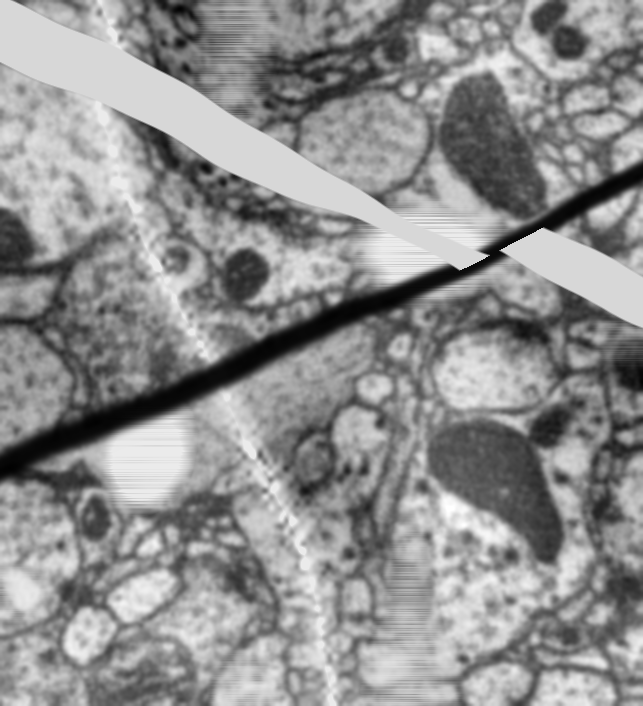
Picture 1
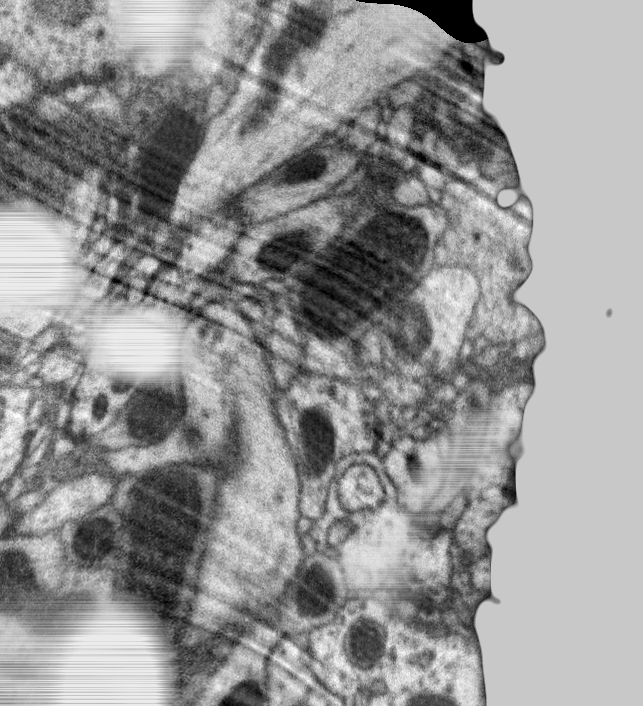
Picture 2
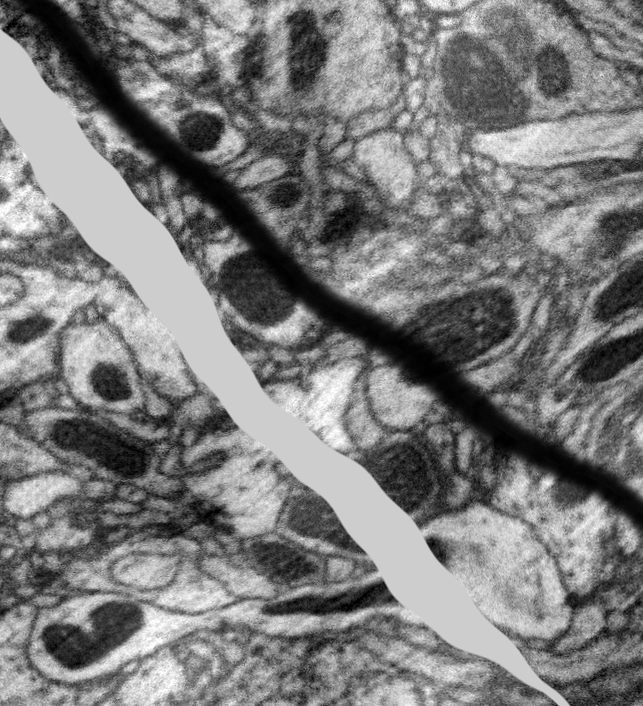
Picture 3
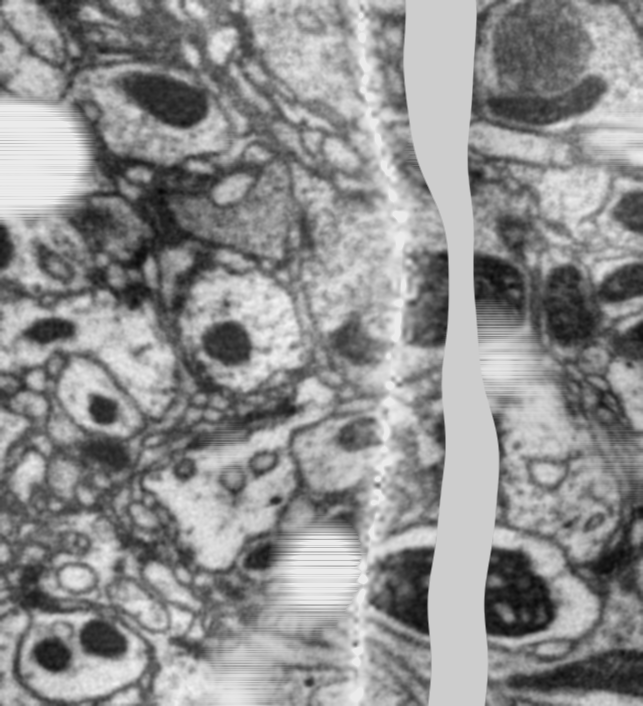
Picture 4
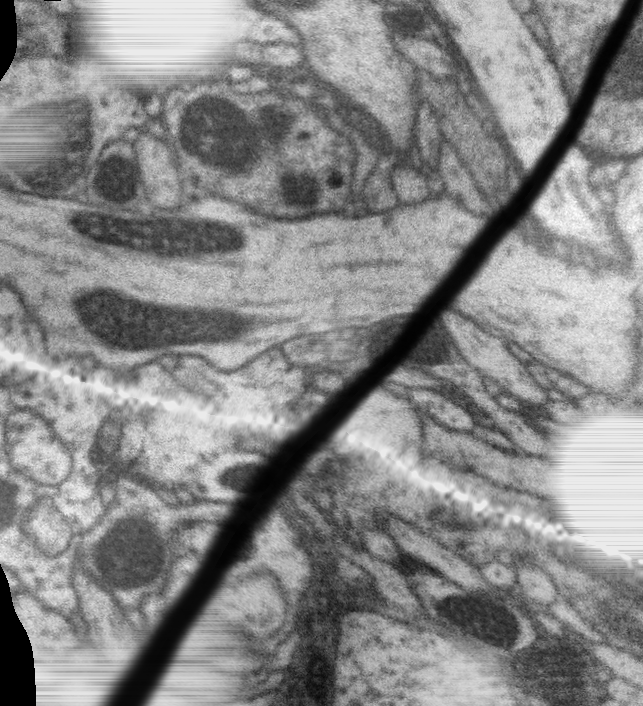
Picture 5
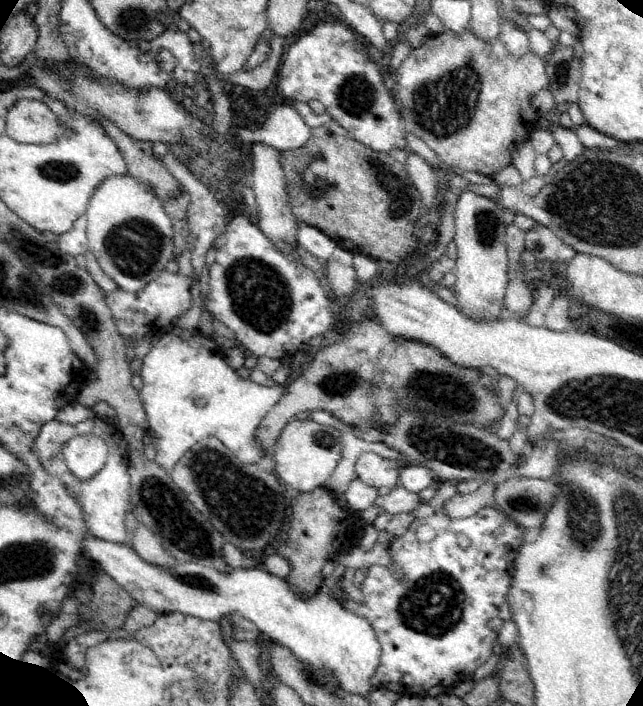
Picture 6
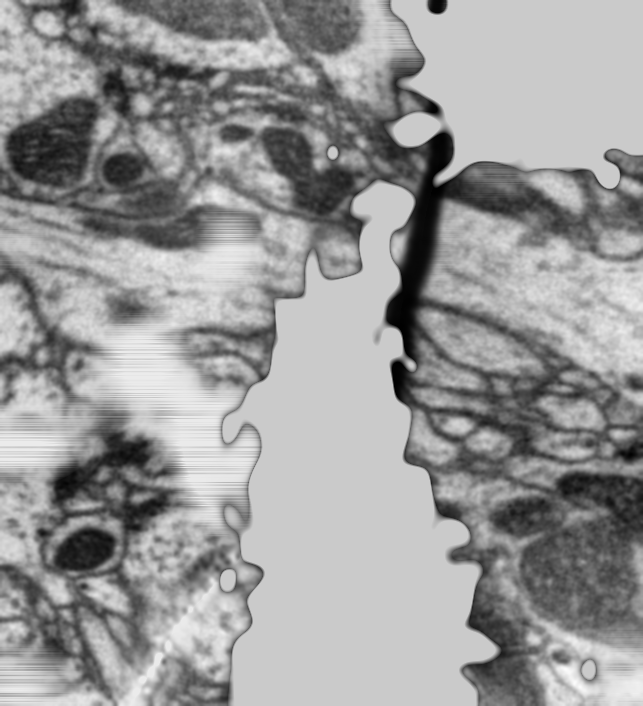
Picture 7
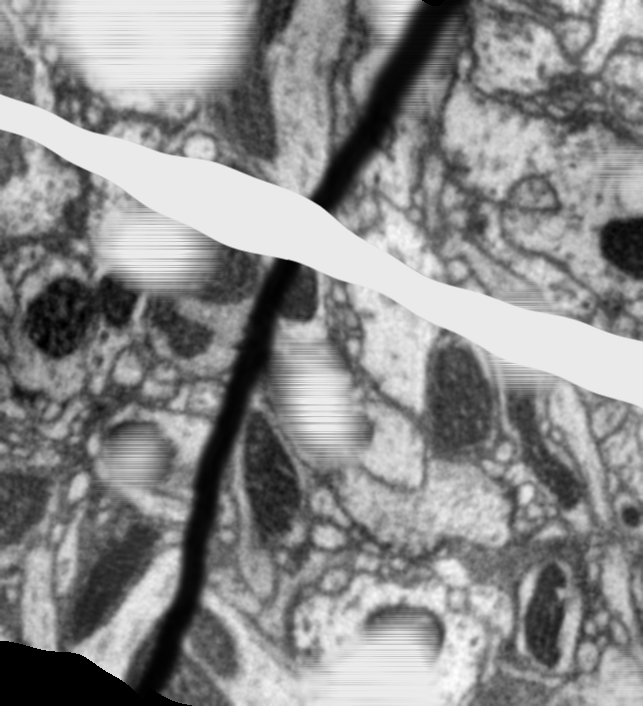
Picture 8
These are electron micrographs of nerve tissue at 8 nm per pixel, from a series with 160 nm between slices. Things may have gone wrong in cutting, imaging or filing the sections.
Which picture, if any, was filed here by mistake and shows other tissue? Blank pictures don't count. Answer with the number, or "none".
1

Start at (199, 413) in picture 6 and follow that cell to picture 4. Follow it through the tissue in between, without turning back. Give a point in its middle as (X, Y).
(216, 527)

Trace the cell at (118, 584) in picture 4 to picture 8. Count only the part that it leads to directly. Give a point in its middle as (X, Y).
(629, 223)

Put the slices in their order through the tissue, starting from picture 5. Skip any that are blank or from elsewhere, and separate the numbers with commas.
5, 7, 2, 8, 6, 3, 4

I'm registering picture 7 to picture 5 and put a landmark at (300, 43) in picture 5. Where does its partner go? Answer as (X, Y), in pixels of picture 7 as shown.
(324, 79)

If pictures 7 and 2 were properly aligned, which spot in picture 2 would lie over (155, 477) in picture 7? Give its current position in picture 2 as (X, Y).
(426, 549)

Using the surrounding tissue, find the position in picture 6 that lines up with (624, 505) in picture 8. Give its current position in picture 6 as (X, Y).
(210, 679)

